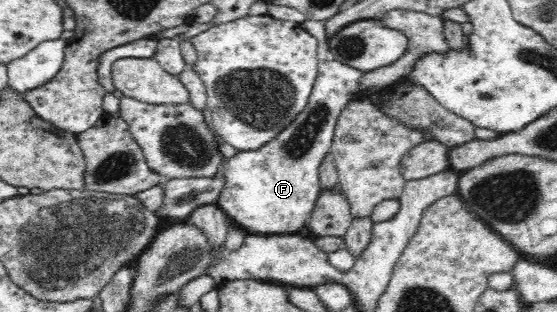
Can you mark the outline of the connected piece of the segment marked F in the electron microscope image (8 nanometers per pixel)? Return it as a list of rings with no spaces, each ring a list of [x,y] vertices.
[[[306,20],[301,25],[317,40],[319,48],[320,74],[314,82],[308,107],[264,147],[239,151],[222,169],[224,189],[216,205],[226,212],[229,221],[248,234],[298,234],[306,227],[323,189],[319,180],[320,165],[324,155],[331,151],[338,115],[348,103],[365,97],[359,84],[367,73],[333,57],[325,20]]]

